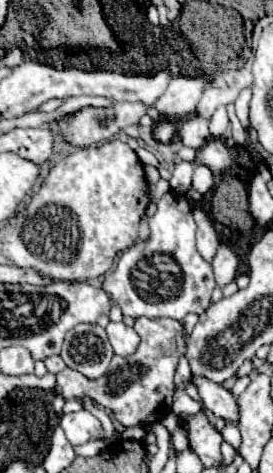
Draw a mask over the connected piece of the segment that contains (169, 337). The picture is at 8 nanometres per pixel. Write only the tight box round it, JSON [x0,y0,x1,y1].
[55,318,185,426]

